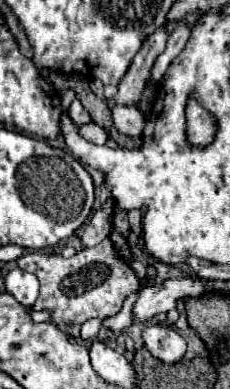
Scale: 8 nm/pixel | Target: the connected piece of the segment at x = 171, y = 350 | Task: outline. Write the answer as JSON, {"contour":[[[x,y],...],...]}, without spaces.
{"contour":[[[165,325],[145,327],[143,343],[153,357],[167,365],[177,363],[185,355],[185,339],[173,327]]]}

